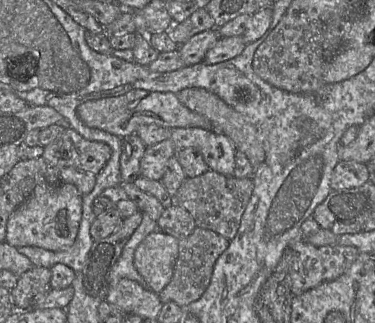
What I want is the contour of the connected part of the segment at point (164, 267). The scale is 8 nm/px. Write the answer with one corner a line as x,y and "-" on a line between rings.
158,230
137,247
134,266
149,289
159,294
171,281
178,256
178,239

